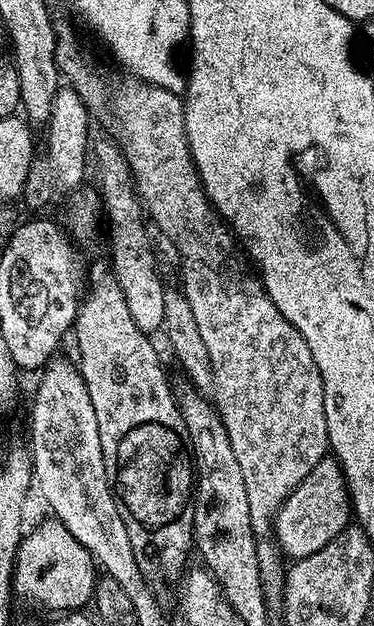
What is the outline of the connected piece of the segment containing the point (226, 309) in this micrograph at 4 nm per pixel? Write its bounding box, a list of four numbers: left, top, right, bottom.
[55,19,330,609]

